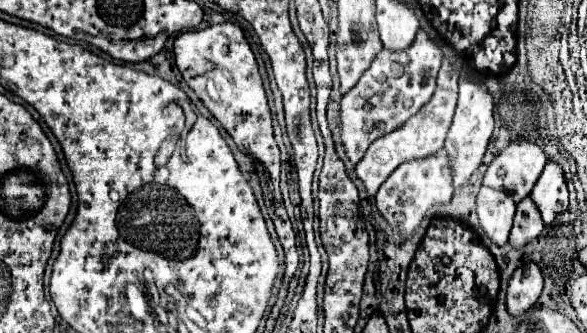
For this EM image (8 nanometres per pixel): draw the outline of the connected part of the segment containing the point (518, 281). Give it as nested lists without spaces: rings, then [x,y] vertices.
[[[534,262],[520,266],[512,274],[508,284],[508,298],[506,298],[508,314],[510,316],[526,314],[538,302],[542,294],[542,284],[544,284],[542,272]]]

